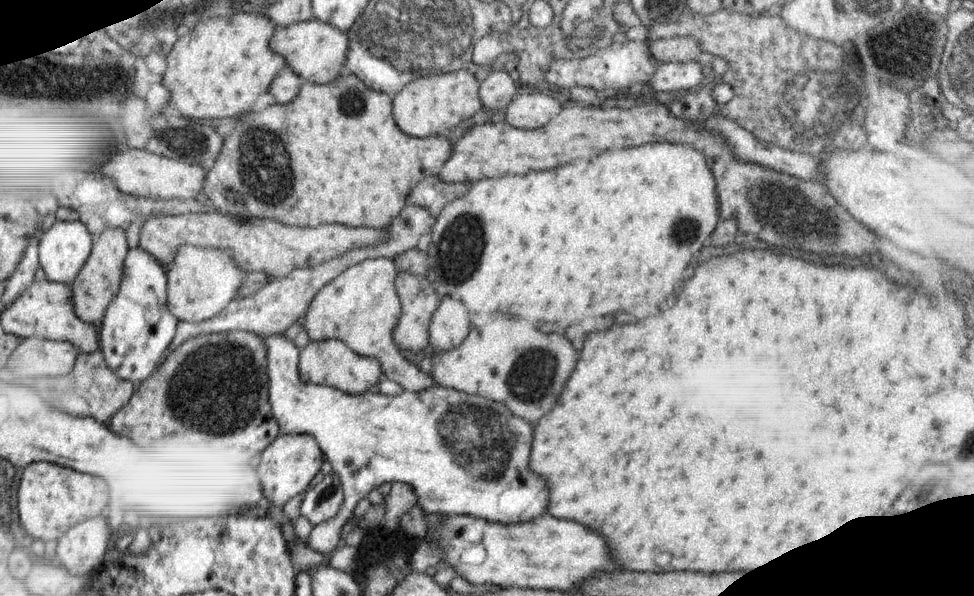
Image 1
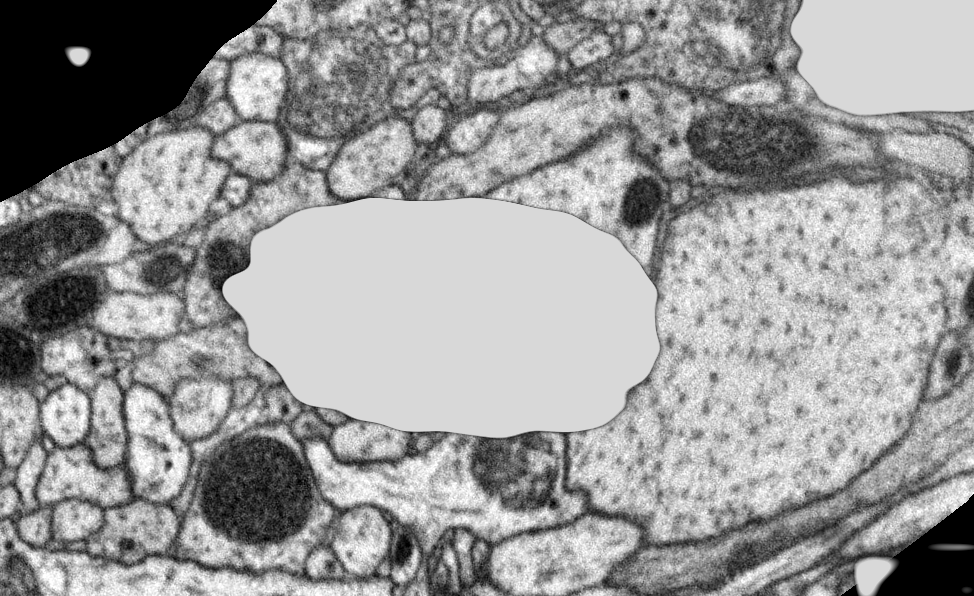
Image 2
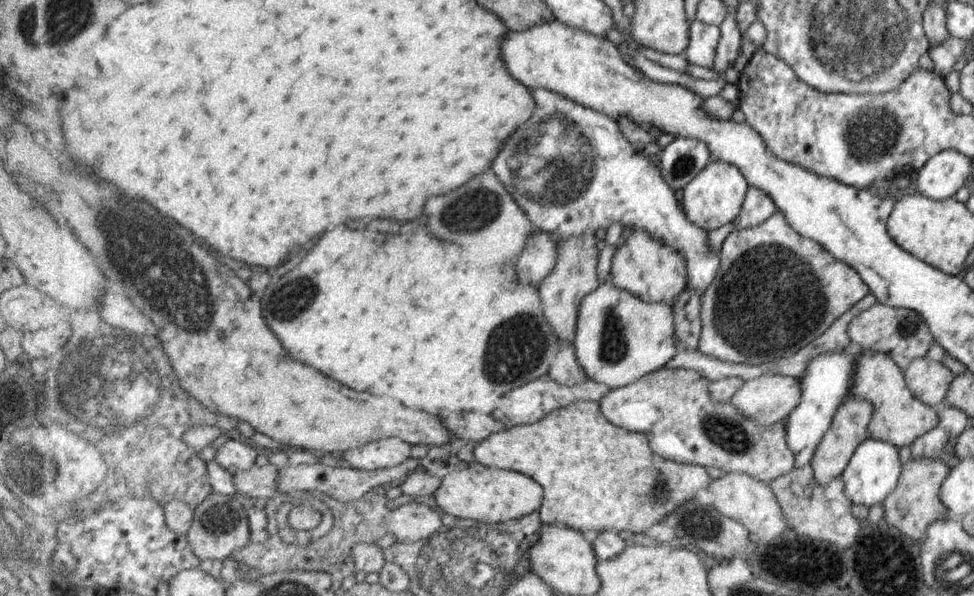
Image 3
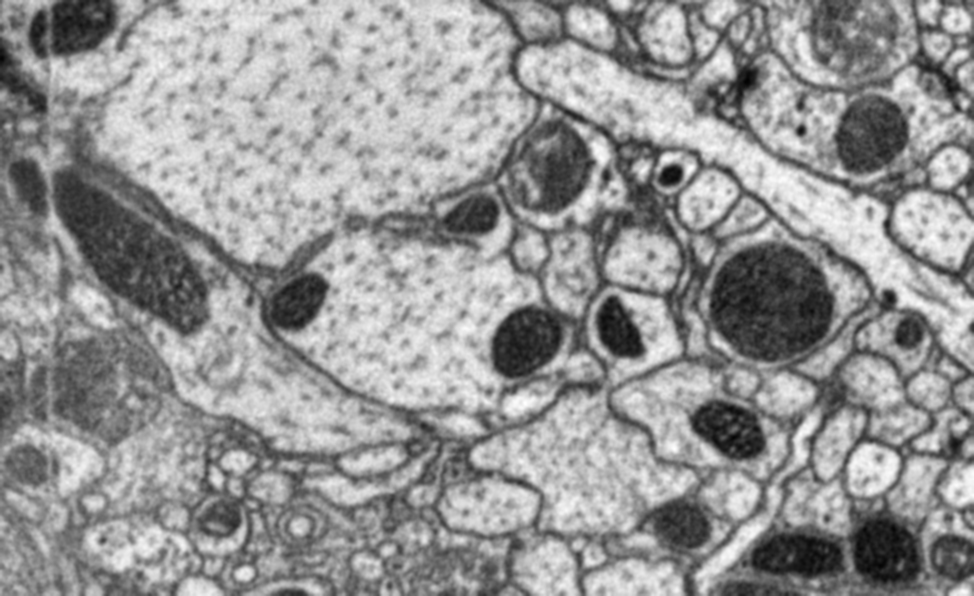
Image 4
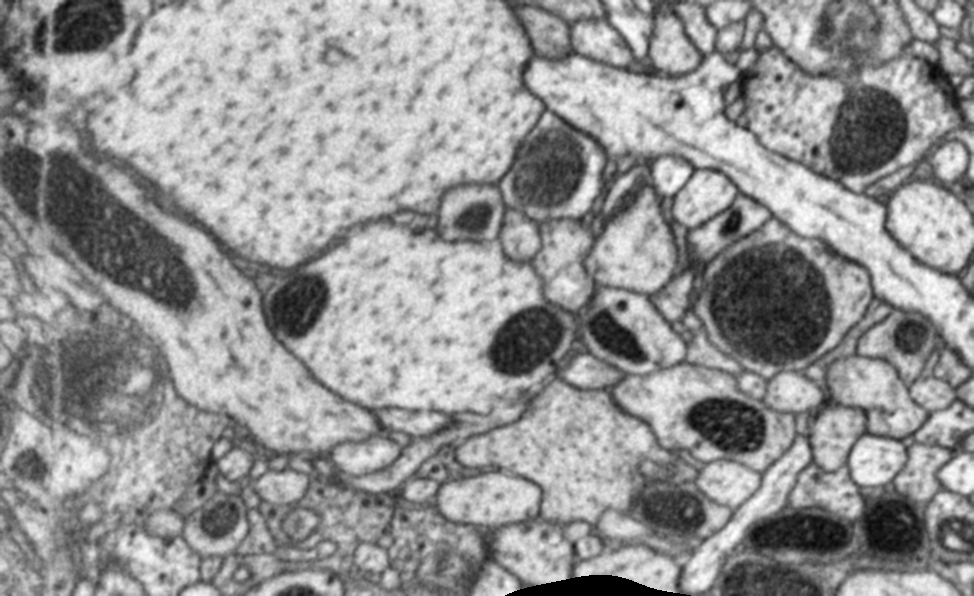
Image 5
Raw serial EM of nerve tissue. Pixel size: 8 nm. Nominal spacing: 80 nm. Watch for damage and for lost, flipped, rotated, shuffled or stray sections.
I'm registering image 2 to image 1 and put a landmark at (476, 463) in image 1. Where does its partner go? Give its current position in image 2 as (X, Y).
(525, 487)

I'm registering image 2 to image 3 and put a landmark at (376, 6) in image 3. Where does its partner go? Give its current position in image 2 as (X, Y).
(746, 492)

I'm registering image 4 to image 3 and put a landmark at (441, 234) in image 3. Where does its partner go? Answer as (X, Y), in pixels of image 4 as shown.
(444, 237)

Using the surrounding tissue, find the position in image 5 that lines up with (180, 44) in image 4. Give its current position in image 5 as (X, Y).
(182, 43)

